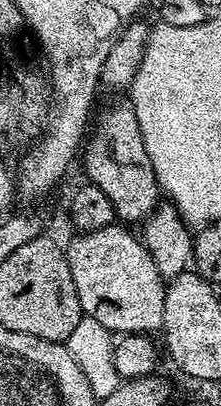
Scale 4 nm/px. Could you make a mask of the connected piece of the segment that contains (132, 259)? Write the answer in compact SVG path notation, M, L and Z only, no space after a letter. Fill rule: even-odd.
M113 223L96 232L79 232L76 240L65 248L69 274L73 274L73 286L77 286L80 310L86 319L101 322L101 326L112 334L155 334L163 326L167 289L142 239L130 231L134 232L130 227Z

